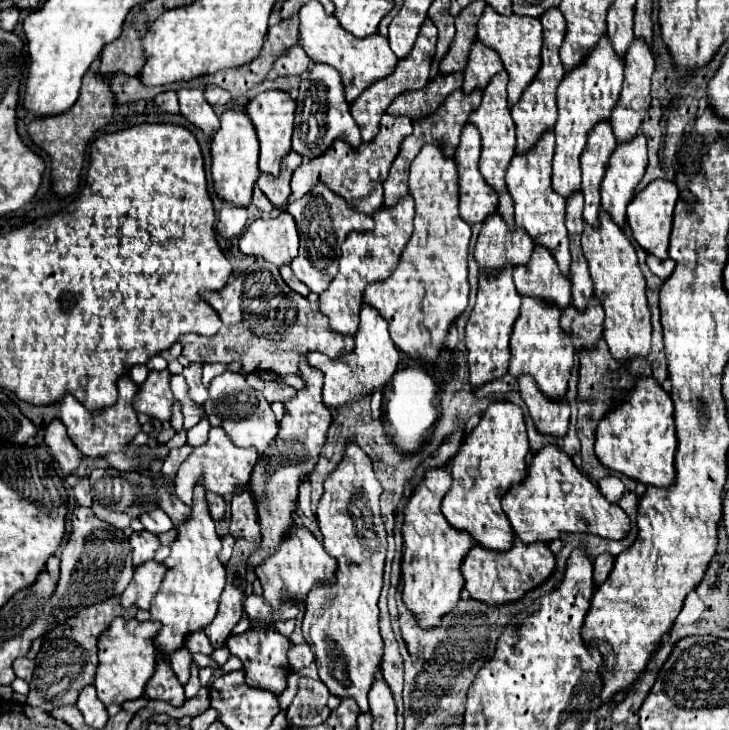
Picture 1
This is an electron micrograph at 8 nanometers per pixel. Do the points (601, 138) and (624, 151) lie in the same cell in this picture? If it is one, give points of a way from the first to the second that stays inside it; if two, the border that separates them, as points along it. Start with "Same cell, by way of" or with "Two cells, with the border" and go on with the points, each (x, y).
Two cells, with the border (600, 207), (600, 185), (603, 176), (606, 174), (608, 161), (610, 161), (611, 154), (618, 143)

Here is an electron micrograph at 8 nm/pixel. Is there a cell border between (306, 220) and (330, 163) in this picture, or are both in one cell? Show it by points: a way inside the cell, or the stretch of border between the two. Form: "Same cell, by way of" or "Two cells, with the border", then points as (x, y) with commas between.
Two cells, with the border (288, 203), (294, 202), (305, 194), (310, 193), (319, 182), (327, 185), (328, 189), (332, 190), (332, 193), (339, 194), (345, 201)

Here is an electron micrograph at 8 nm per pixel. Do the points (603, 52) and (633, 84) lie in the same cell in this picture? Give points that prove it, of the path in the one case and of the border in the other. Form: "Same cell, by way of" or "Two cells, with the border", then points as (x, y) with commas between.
Two cells, with the border (609, 120), (611, 119), (612, 109), (614, 109), (615, 104), (619, 101), (620, 91), (622, 90), (624, 80), (623, 58)

